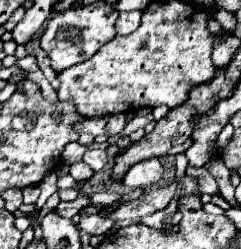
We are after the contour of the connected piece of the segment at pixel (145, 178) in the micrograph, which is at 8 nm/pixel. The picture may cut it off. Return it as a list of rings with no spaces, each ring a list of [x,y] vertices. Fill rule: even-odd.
[[[154,157],[154,159],[146,159],[146,161],[132,165],[128,169],[128,175],[124,177],[124,185],[132,187],[132,189],[144,189],[146,191],[146,189],[154,187],[160,179],[162,179],[162,165]]]

